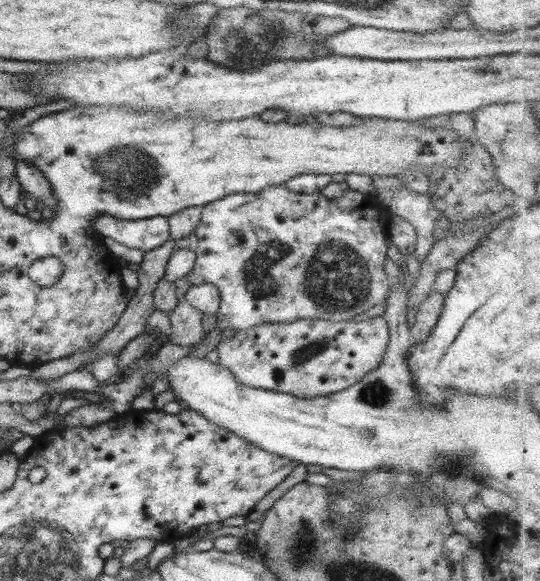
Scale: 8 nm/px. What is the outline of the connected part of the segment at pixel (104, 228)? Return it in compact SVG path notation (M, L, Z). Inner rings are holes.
M103 215L94 218L90 226L99 239L111 238L127 248L139 248L143 252L155 250L170 239L165 217L123 220Z

